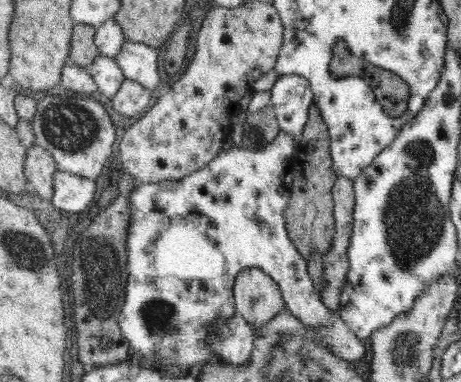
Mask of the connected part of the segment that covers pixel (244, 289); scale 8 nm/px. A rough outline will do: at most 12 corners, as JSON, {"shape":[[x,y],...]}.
{"shape":[[260,268],[233,286],[236,312],[256,330],[286,306]]}

